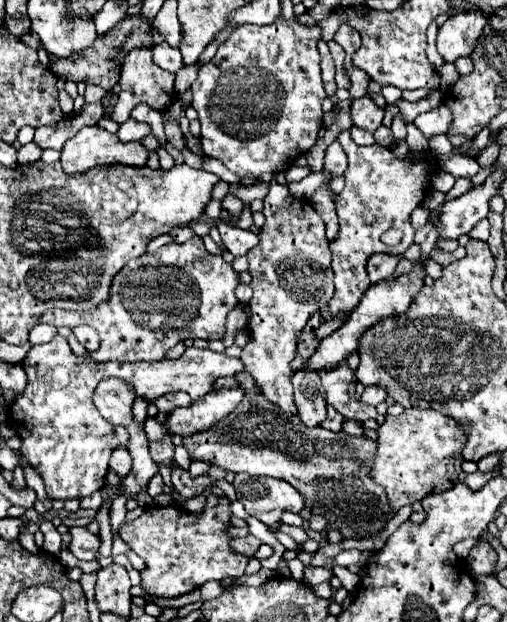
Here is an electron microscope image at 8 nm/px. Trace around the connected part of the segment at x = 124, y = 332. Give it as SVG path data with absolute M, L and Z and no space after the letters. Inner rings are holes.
M194 236L184 244L166 244L154 254L144 254L136 260L130 260L112 280L110 296L104 304L88 310L88 312L74 312L74 310L62 310L54 308L40 316L40 322L52 324L56 328L60 326L80 326L88 324L100 334L100 348L96 352L88 352L88 358L94 362L152 362L162 360L166 352L176 346L178 342L184 342L186 338L202 338L202 340L222 340L226 332L226 316L230 310L236 308L238 300L234 296L234 290L238 286L238 272L222 260L222 256L210 254L204 248L202 238Z

